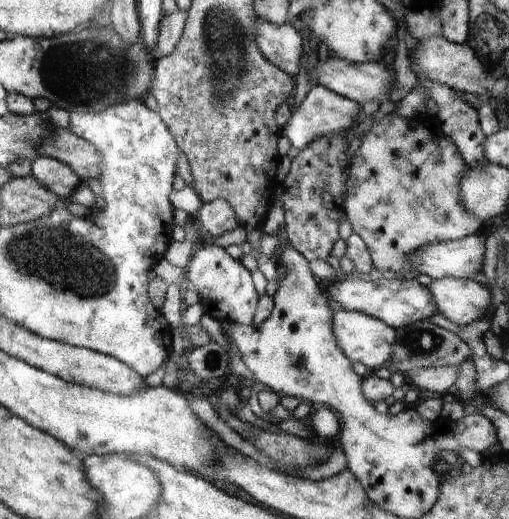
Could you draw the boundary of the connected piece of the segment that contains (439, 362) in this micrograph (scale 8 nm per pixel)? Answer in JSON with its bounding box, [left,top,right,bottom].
[389,321,471,371]

